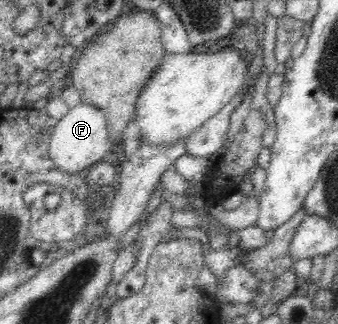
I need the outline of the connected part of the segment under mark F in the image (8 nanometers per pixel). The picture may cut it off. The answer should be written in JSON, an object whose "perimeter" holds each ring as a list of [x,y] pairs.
{"perimeter":[[[81,101],[69,108],[68,113],[59,120],[50,139],[49,155],[55,165],[67,173],[84,176],[87,169],[101,161],[111,147],[106,118],[99,108]]]}

